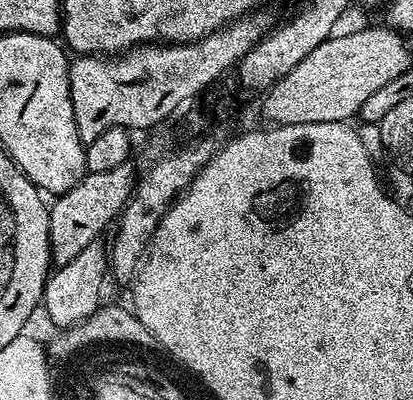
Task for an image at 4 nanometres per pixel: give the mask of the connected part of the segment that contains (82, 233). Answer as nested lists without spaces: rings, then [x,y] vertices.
[[[134,165],[118,166],[113,172],[93,172],[83,175],[81,181],[73,184],[63,194],[58,195],[49,206],[49,248],[51,260],[56,267],[69,264],[81,248],[100,237],[103,229],[110,227],[127,207],[127,202],[135,192],[137,170]]]

